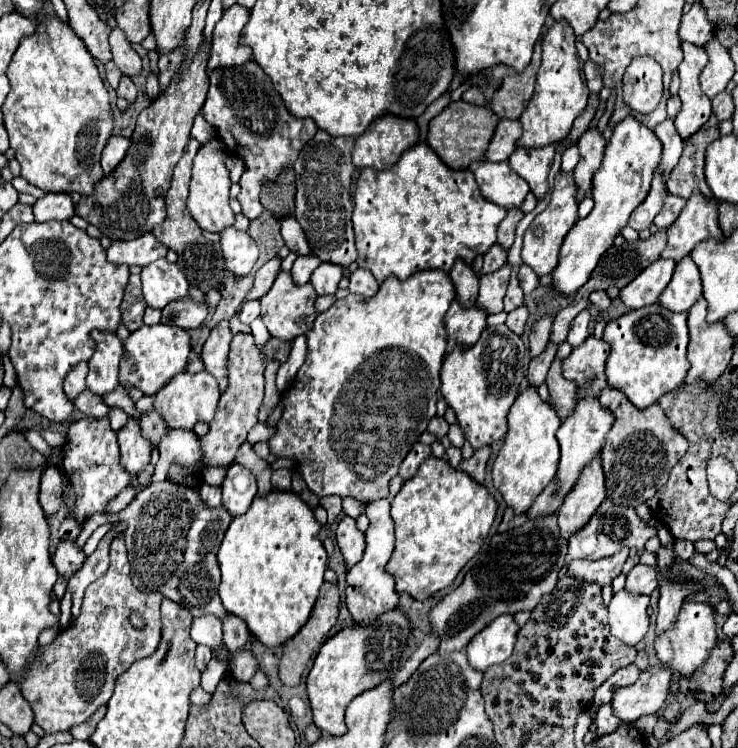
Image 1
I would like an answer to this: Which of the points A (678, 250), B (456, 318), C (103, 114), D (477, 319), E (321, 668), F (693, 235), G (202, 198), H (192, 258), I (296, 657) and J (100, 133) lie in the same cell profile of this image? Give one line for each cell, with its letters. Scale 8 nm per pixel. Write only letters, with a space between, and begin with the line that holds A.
A F
B D
C J
E
G
H
I

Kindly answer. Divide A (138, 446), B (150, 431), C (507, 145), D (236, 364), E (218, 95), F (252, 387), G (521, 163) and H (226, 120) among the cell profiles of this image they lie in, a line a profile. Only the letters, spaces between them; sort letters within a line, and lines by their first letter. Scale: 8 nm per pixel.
A
B
C
D F
E H
G

